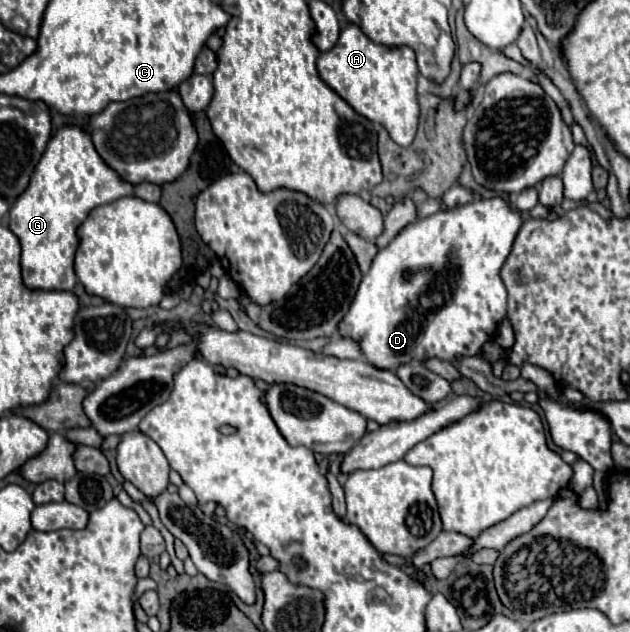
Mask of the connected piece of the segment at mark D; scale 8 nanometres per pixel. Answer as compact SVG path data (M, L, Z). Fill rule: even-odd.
M502 197L478 199L418 219L402 229L388 247L378 251L338 333L358 339L366 361L378 369L394 369L430 357L452 361L456 355L476 355L494 337L498 323L506 315L506 289L500 279L500 269L522 223L522 213L512 209Z

